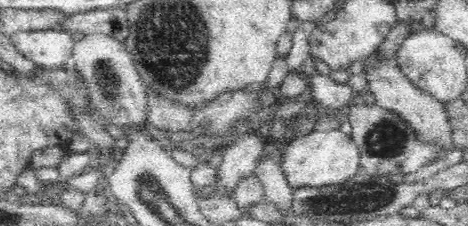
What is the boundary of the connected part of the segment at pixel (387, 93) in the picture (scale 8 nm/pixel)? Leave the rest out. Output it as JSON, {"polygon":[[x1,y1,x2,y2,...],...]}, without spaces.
{"polygon":[[374,50,364,63,364,74,368,80,368,88,376,100,376,105,387,110,393,110,405,118,416,131,418,137,427,141,438,139,440,145,447,147,452,145,451,128,446,109,440,100,437,100,430,92,418,87,404,72,398,63,397,56,384,56,380,50]]}

